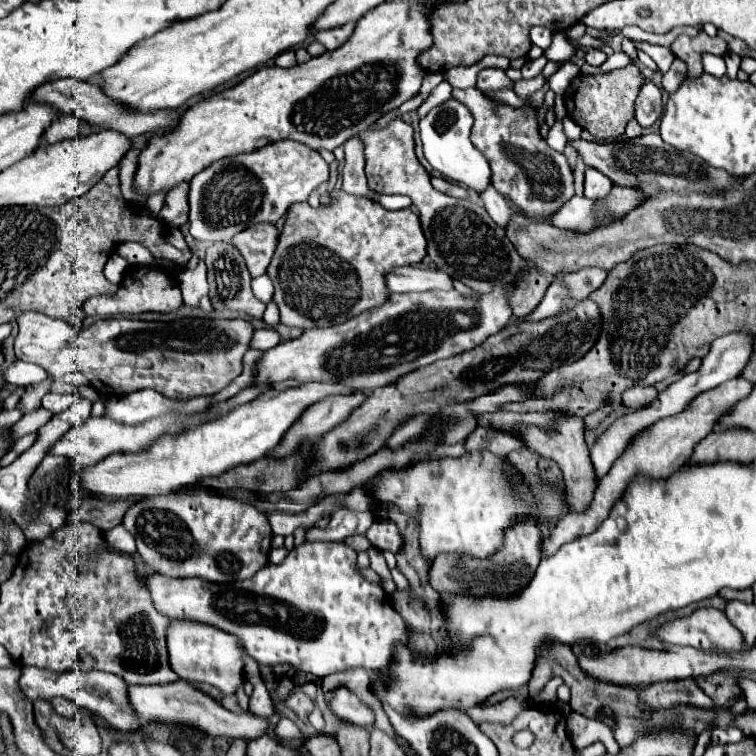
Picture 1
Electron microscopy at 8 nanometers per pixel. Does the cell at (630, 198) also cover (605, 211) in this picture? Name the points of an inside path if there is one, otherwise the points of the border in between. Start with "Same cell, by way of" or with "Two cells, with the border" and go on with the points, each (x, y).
Same cell, by way of (618, 202)

